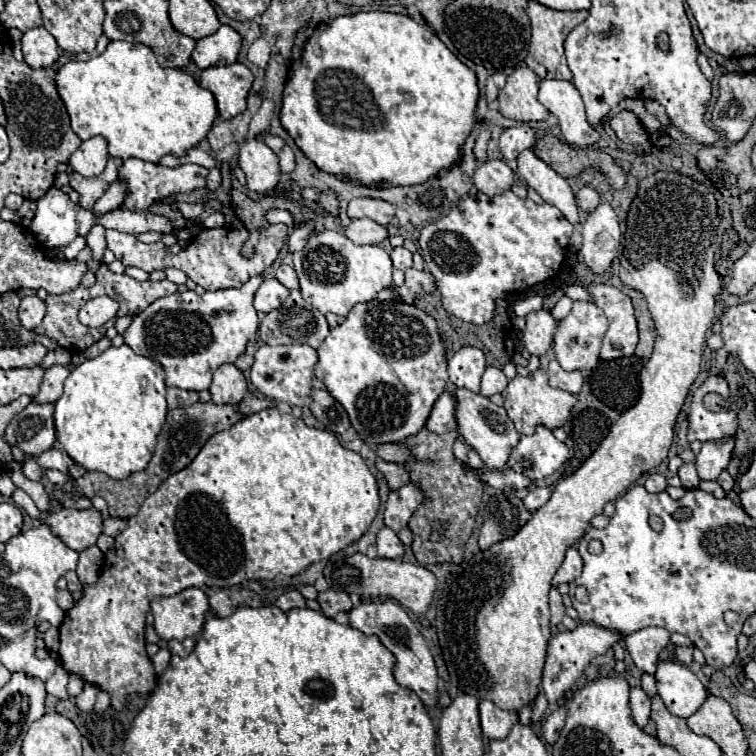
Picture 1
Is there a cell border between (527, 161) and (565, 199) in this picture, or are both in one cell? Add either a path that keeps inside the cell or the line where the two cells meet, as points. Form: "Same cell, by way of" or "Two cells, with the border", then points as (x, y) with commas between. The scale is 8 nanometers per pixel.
Same cell, by way of (545, 185), (550, 195)

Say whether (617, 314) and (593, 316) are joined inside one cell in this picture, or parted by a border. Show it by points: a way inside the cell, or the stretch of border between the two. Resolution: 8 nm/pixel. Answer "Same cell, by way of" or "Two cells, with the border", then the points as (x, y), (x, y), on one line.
Two cells, with the border (593, 302), (596, 302), (596, 305), (599, 305), (600, 309), (604, 310), (609, 321), (608, 330), (602, 341), (599, 360)

